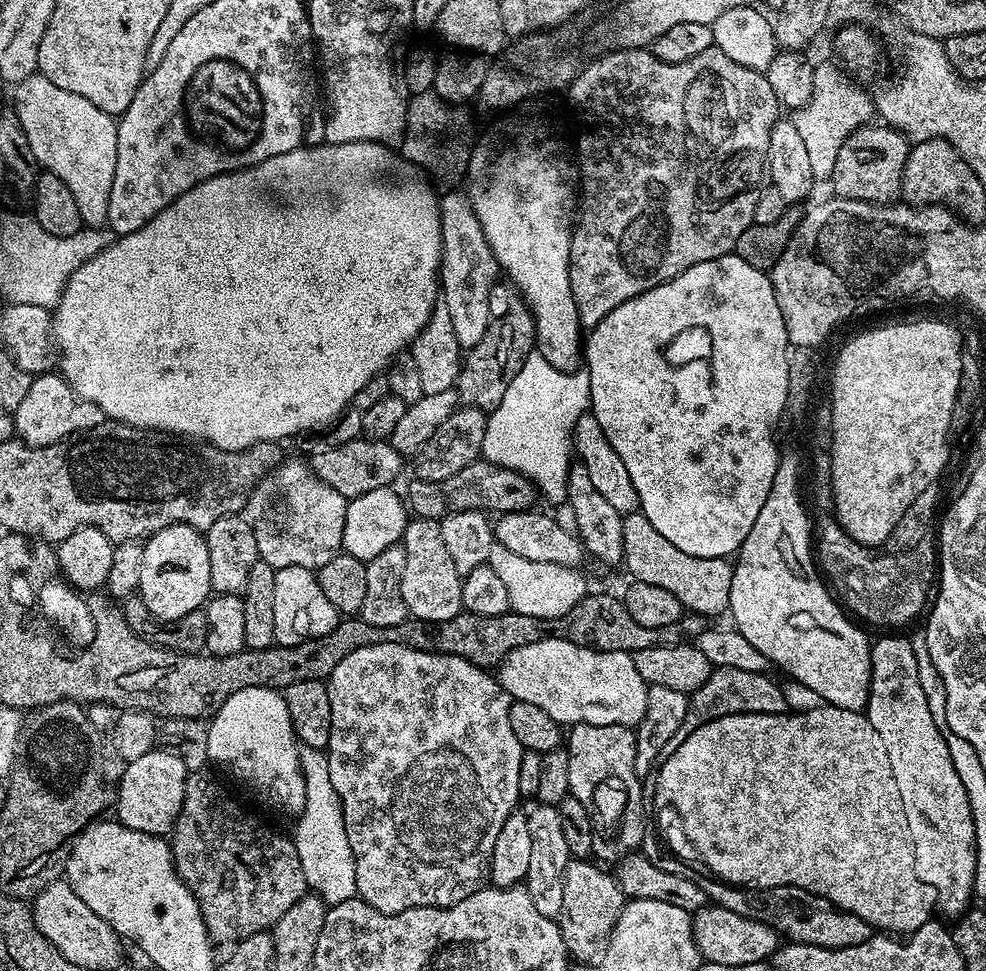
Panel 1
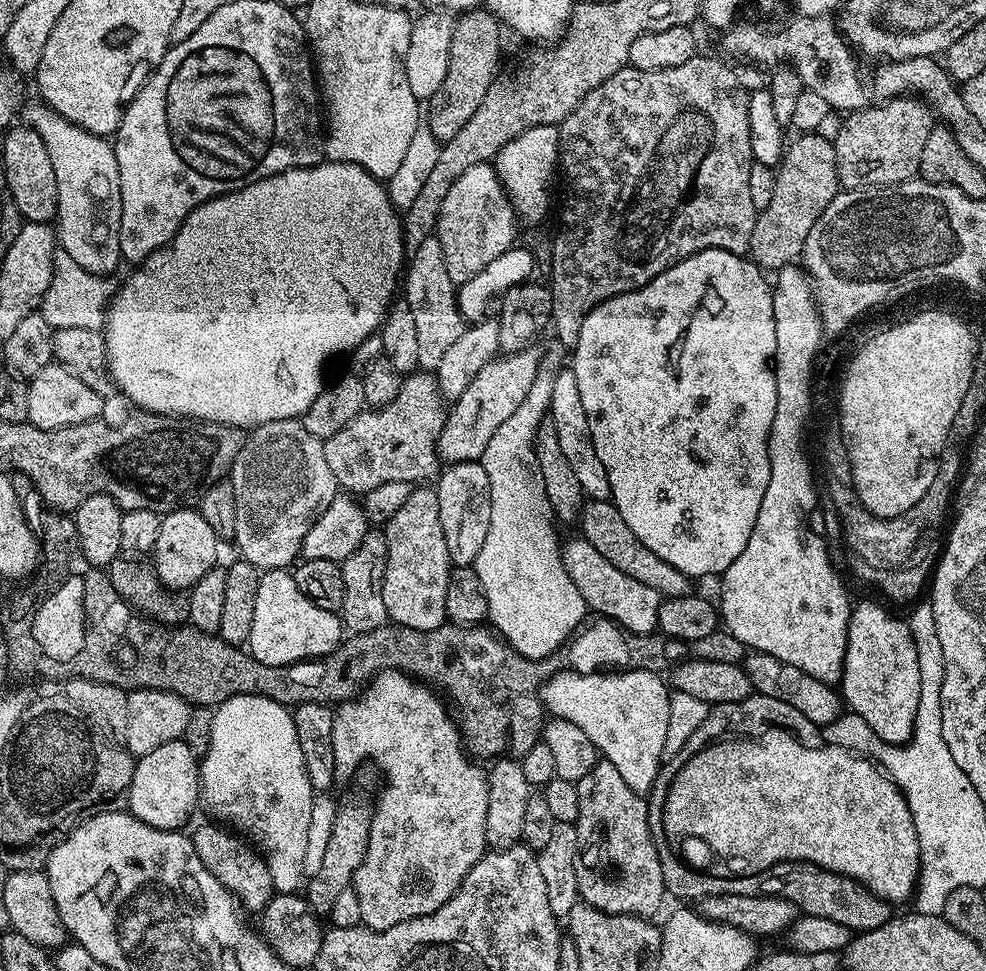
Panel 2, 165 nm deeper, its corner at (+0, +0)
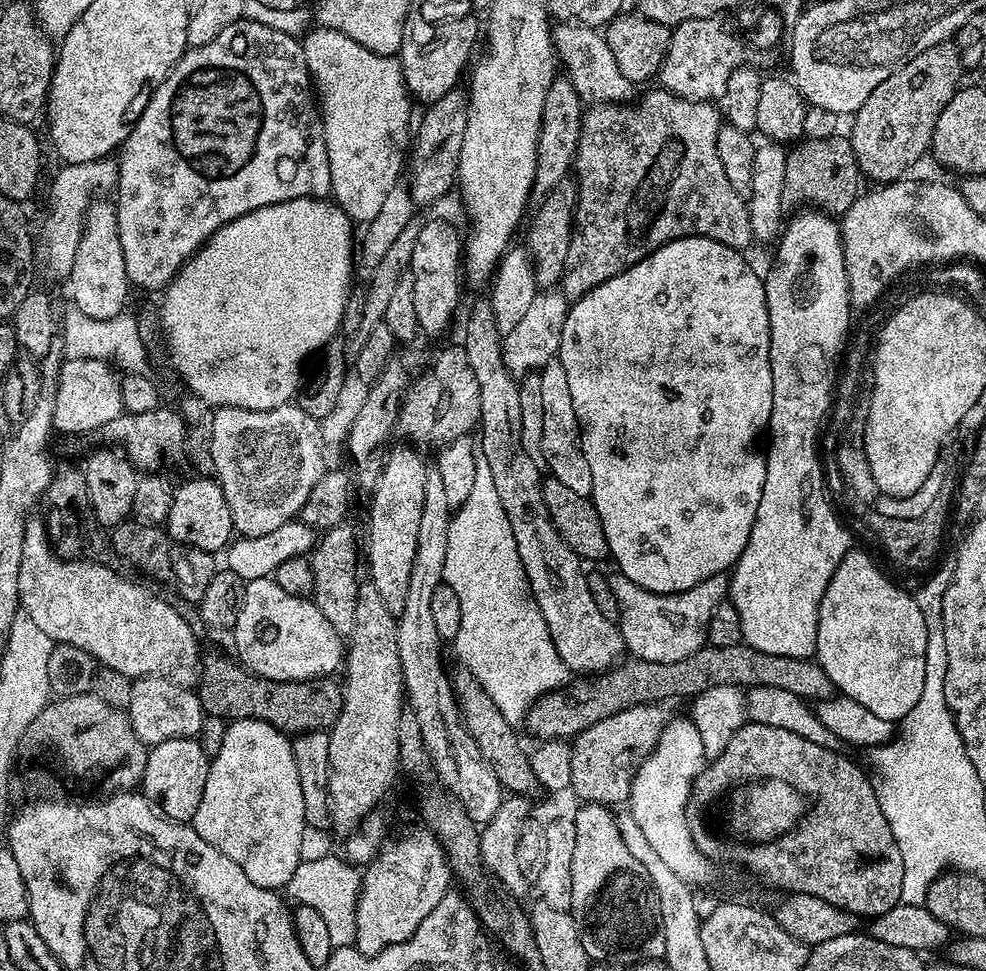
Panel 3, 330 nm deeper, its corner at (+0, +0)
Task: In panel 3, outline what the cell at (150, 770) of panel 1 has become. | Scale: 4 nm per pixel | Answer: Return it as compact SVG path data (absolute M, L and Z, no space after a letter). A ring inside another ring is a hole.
M178 738L153 744L142 781L143 795L157 805L169 820L191 822L194 814L198 814L198 802L202 802L202 794L206 790L209 763L210 757L202 750L199 739Z

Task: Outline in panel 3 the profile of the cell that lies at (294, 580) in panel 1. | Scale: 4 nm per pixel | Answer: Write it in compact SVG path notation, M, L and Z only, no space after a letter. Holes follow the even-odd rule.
M258 578L245 583L242 610L238 610L238 622L235 628L231 629L230 636L232 636L233 642L236 643L237 653L235 652L235 655L238 657L239 663L243 664L254 675L261 676L267 680L313 680L319 676L332 676L335 673L335 668L337 671L343 665L346 655L345 641L342 639L340 632L334 630L334 626L330 626L330 622L322 615L322 610L318 610L316 601L306 596L286 594L286 590L282 590L282 586L278 586L275 579L272 578Z

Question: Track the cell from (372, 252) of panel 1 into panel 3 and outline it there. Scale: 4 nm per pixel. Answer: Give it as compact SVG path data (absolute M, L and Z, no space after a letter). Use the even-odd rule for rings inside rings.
M303 196L302 198L294 198L293 200L287 200L286 202L278 202L274 206L262 206L258 210L250 210L250 214L242 214L240 218L234 218L234 222L230 222L226 226L222 226L216 233L209 238L205 244L203 244L196 253L194 253L184 265L180 267L180 273L178 273L167 288L163 289L162 296L164 301L160 304L160 312L158 311L158 324L162 329L162 340L168 343L168 352L172 355L172 364L176 367L178 375L184 379L184 384L188 387L187 391L191 395L202 398L206 403L213 406L223 406L226 408L245 408L246 410L270 410L271 408L277 408L283 404L289 403L297 395L298 389L302 384L302 373L305 371L306 365L309 363L308 356L315 357L317 353L323 349L324 345L329 340L333 339L340 332L340 323L344 317L344 311L346 310L346 302L348 296L354 290L354 284L352 284L352 252L354 256L354 240L352 244L352 227L354 227L354 221L340 208L340 205L333 202L328 198L317 198L315 196Z

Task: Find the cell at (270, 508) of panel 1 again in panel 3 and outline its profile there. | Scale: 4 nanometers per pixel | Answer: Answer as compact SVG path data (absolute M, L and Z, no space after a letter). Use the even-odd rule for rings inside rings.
M289 402L270 410L246 410L245 408L226 408L220 406L213 411L212 457L216 467L214 476L226 494L226 503L230 506L230 514L232 515L232 527L240 536L270 534L270 530L278 530L278 526L282 526L287 520L294 520L299 517L303 504L310 497L311 490L314 489L314 486L317 485L318 480L322 478L326 471L323 448L324 436L320 433L320 427L322 427L321 421L314 419L310 414L306 414L306 410L302 410L299 403L296 402Z

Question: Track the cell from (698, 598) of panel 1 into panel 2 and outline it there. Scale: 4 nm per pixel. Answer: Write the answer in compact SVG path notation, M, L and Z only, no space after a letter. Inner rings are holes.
M588 500L580 510L579 528L579 535L590 542L590 546L594 546L594 550L598 550L602 558L607 558L613 566L618 566L622 574L630 574L630 578L642 582L642 586L658 590L661 597L686 596L693 591L693 581L689 576L682 574L682 570L674 570L670 562L662 562L662 558L658 558L654 550L646 550L646 546L642 546L638 538L634 538L634 530L630 530L630 526L622 522L622 514L618 514L611 500Z

